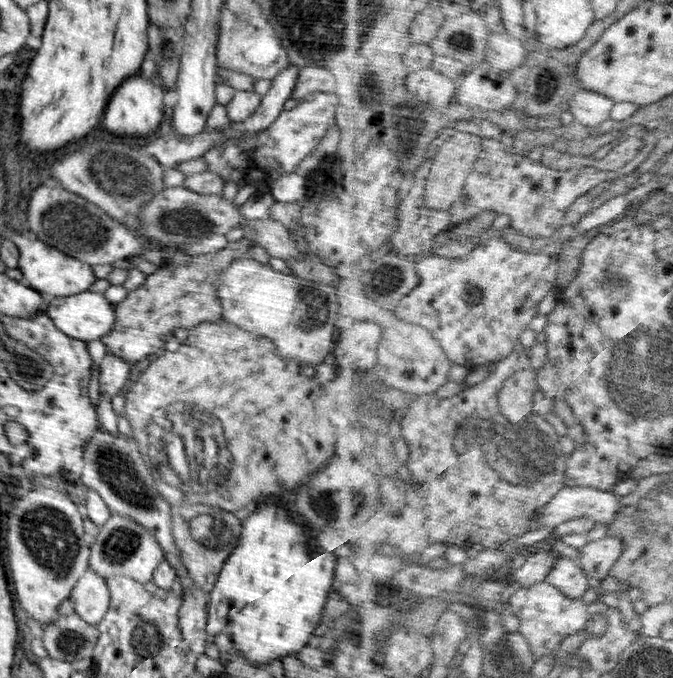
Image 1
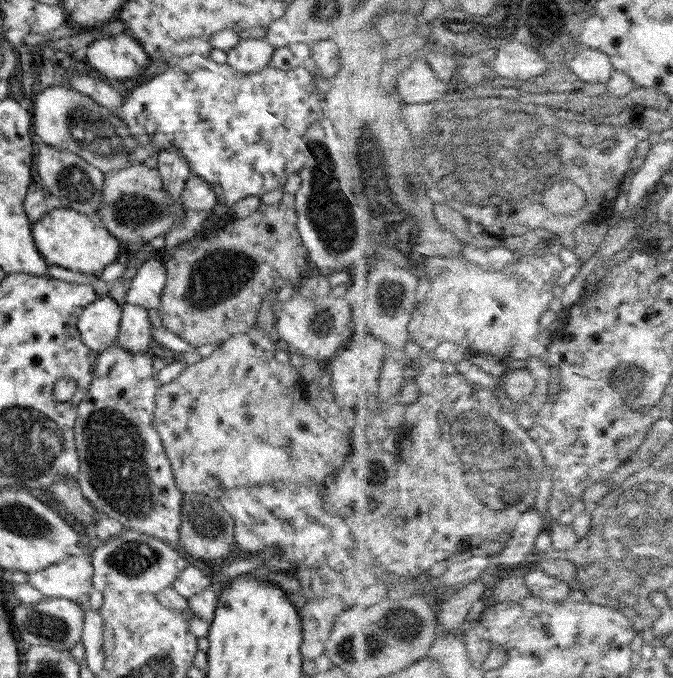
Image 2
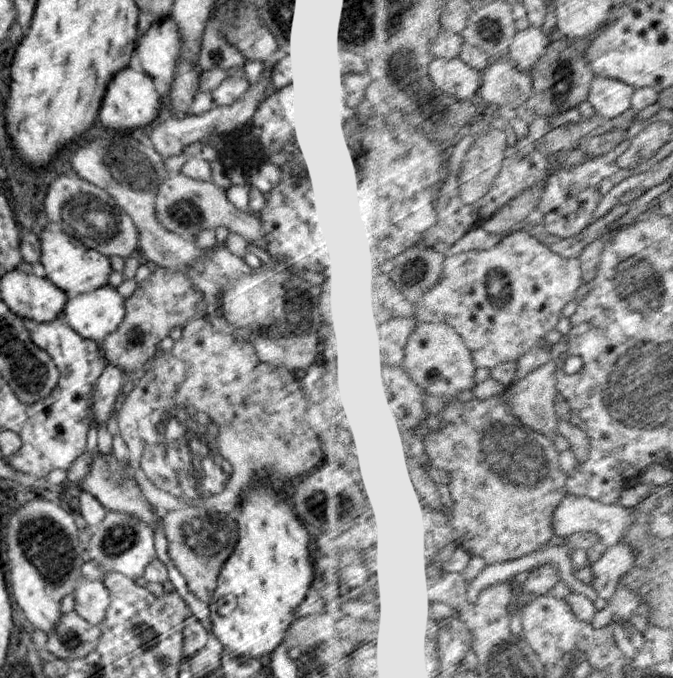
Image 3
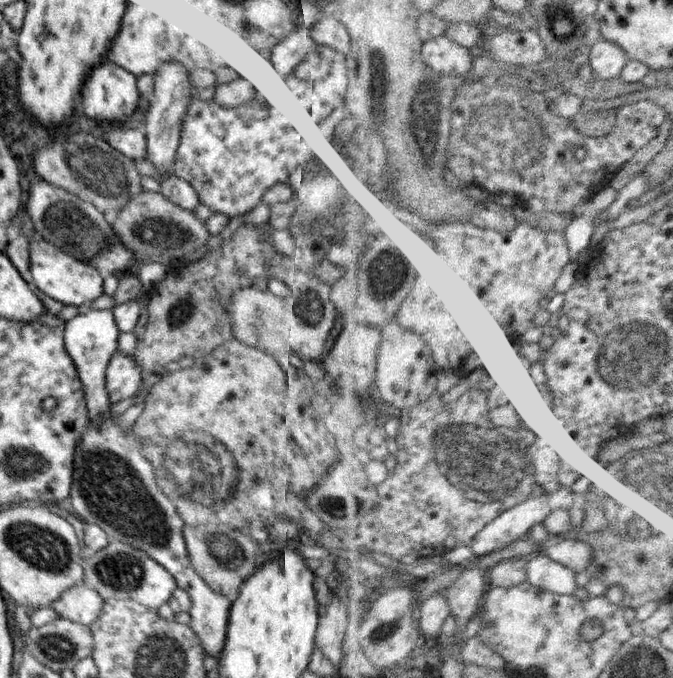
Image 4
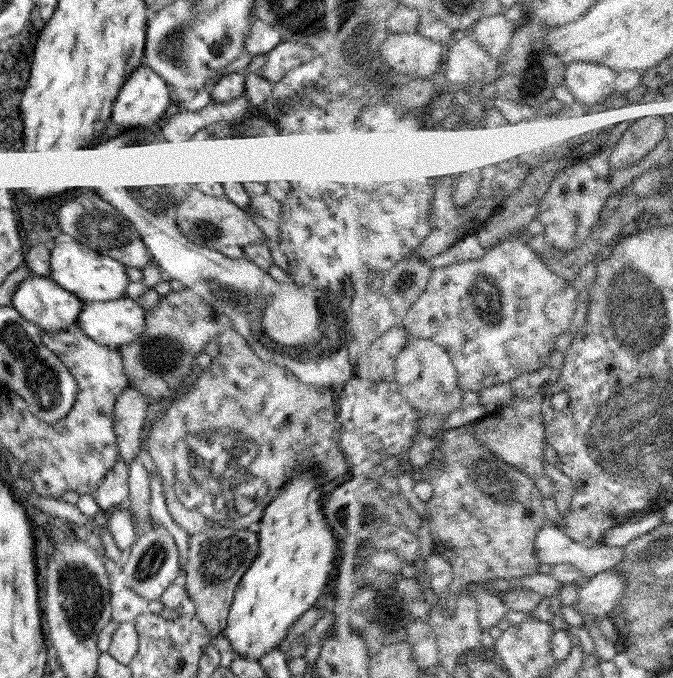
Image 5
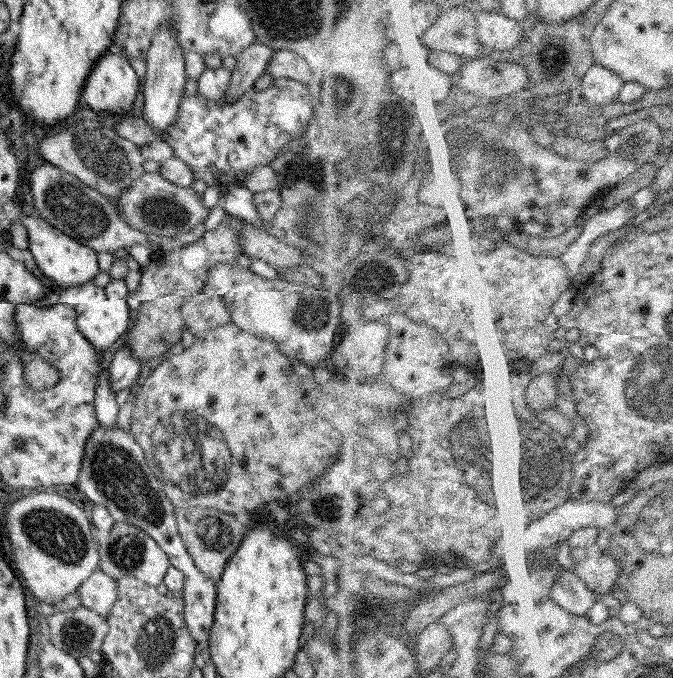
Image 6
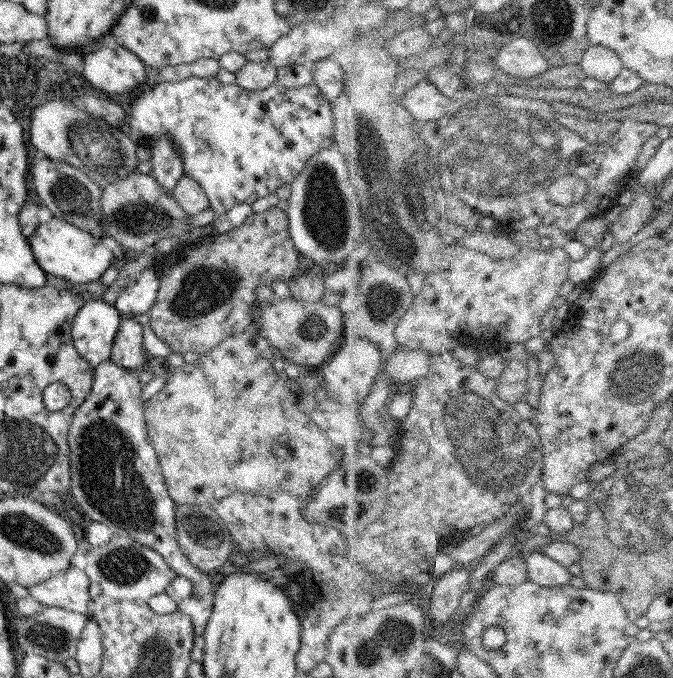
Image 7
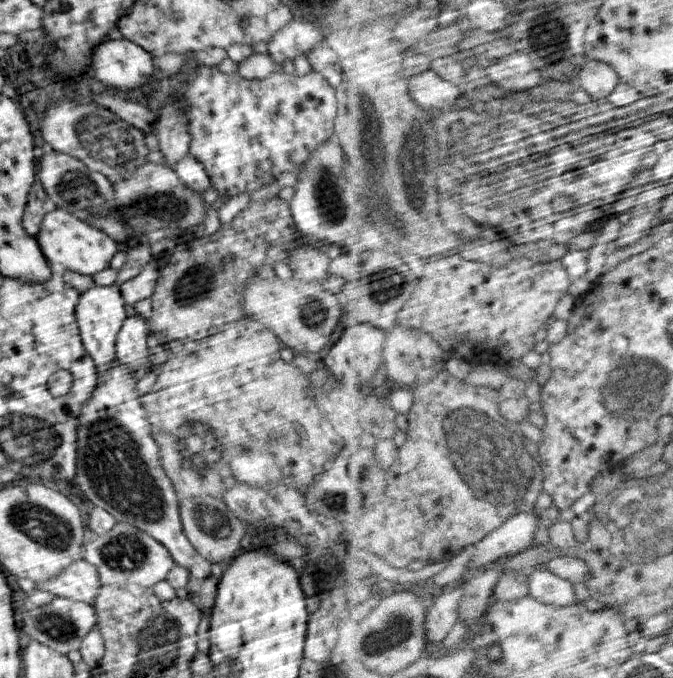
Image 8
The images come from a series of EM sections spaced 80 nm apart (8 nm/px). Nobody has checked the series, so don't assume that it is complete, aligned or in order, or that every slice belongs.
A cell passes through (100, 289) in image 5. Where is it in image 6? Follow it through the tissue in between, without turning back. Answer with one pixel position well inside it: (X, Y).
(67, 262)

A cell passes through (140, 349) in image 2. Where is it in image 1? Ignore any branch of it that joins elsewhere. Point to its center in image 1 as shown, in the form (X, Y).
(114, 371)

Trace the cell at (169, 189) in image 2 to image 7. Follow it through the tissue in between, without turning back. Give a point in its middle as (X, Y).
(167, 163)

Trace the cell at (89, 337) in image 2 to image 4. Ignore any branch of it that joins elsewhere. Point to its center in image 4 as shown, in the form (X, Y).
(90, 338)

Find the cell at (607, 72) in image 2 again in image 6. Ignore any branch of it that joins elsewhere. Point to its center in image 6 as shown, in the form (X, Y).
(604, 87)

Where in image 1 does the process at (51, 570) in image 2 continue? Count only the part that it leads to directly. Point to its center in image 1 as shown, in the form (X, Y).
(91, 599)

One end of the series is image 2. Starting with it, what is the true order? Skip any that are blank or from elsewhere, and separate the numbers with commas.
2, 7, 8, 4, 6, 1, 3, 5

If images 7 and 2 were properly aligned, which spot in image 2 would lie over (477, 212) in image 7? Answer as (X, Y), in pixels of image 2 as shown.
(468, 218)

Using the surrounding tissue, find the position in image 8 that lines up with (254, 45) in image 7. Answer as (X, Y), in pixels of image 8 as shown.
(256, 33)

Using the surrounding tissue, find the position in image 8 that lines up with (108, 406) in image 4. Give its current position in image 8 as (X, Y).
(118, 383)

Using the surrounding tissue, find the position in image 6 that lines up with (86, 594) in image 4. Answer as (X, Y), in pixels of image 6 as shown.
(96, 577)

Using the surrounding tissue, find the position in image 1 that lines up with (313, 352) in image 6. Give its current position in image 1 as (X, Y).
(311, 348)

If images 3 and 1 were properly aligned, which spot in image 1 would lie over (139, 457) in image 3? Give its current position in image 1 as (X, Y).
(147, 452)

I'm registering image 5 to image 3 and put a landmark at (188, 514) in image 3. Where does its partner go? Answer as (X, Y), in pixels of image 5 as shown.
(212, 535)

